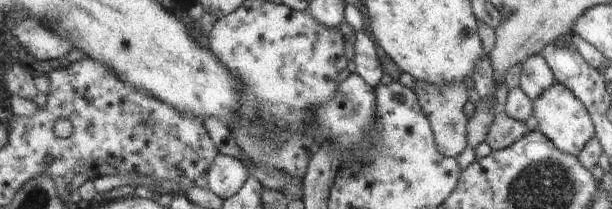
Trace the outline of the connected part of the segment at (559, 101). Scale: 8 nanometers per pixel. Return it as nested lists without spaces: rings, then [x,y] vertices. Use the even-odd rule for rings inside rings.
[[[554,83],[551,88],[545,89],[530,105],[533,106],[532,115],[537,121],[537,131],[545,135],[562,153],[576,157],[594,136],[594,128],[587,111],[573,93],[559,83]]]

